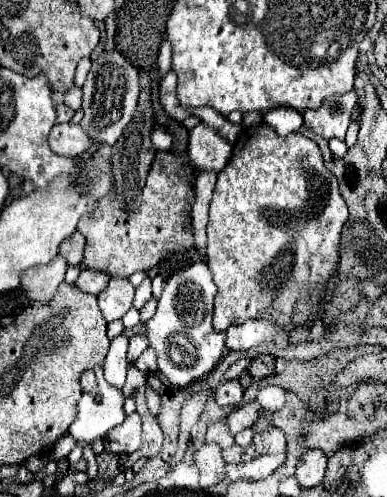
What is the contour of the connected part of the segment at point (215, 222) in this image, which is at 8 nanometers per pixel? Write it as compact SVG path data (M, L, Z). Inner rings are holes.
M268 124L244 128L234 144L234 154L216 178L214 198L208 220L208 254L206 264L212 270L218 288L214 298L214 330L226 332L228 326L246 320L272 320L288 324L300 290L308 288L312 296L324 288L332 272L338 268L340 232L348 220L348 208L338 192L338 180L326 170L318 146L300 132L280 138Z

